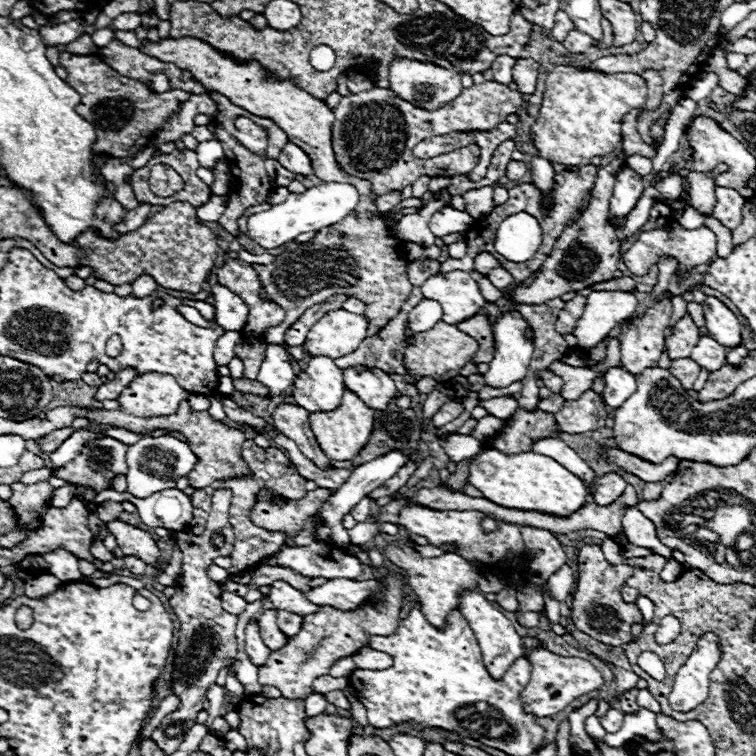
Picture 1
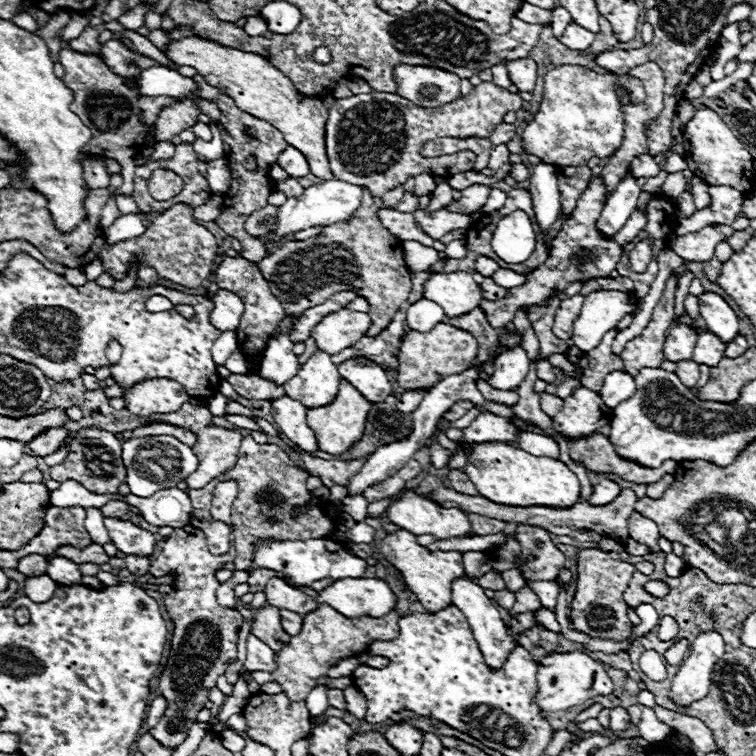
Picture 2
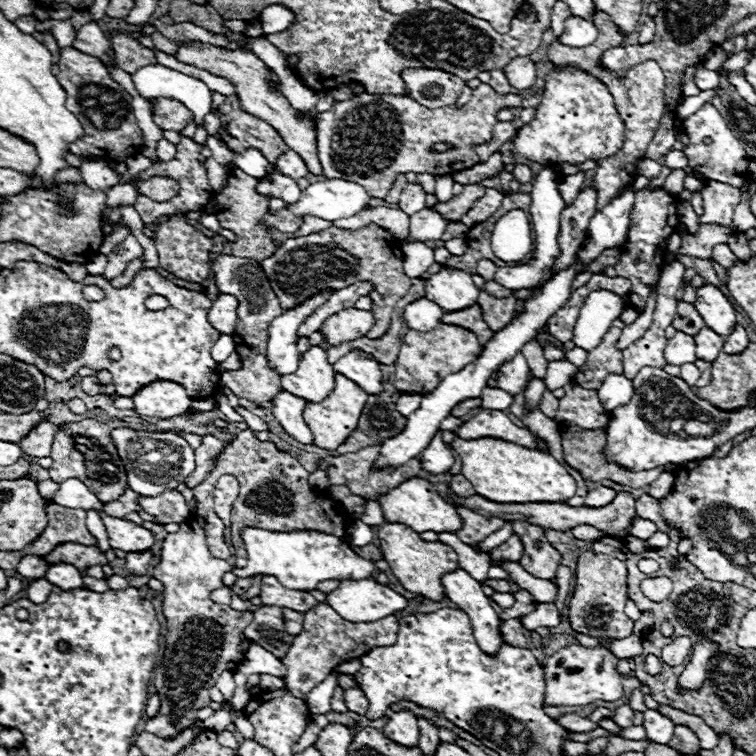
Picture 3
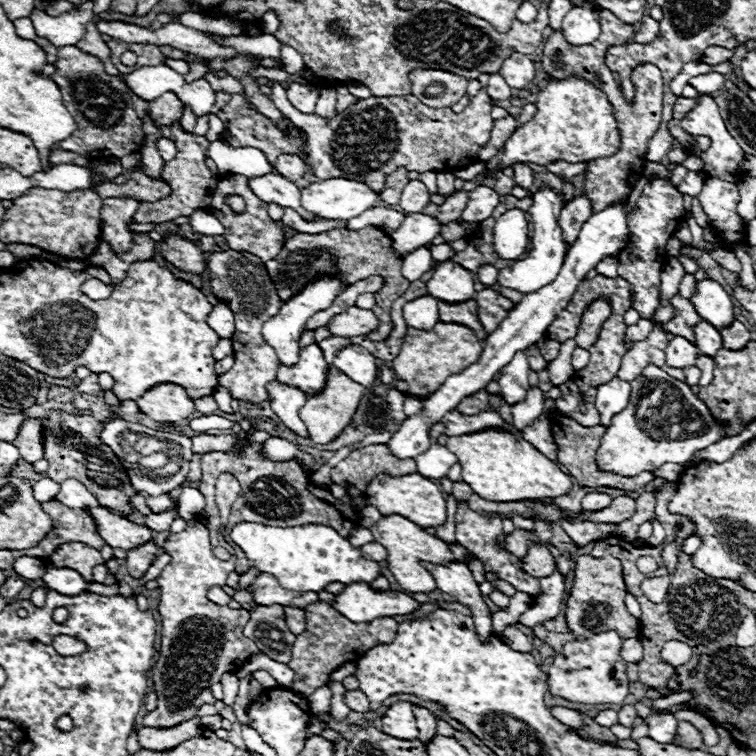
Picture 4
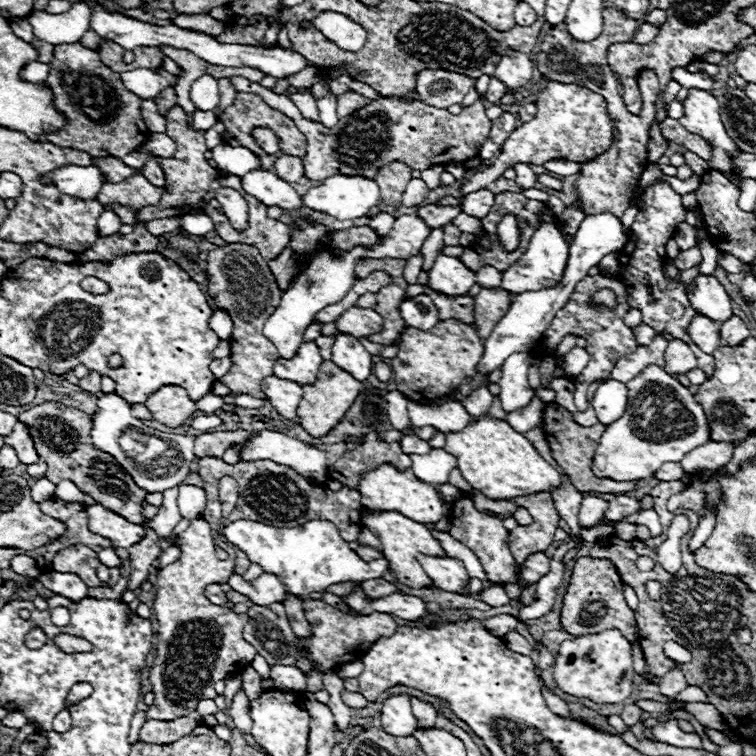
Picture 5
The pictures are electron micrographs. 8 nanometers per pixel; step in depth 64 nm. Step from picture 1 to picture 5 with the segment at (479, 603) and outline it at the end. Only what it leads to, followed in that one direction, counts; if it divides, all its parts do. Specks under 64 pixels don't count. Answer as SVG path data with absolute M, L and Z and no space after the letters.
M418 554L418 562L422 564L424 572L430 576L430 580L440 590L460 592L470 580L464 564L458 558L450 558L448 554L444 558L432 558L426 554Z

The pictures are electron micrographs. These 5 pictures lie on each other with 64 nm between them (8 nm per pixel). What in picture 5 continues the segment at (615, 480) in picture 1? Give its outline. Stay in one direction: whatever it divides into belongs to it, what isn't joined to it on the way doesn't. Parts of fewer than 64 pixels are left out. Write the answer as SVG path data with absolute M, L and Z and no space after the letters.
M586 496L582 500L582 508L578 514L580 528L592 528L600 522L604 522L604 512L608 510L608 502L598 496Z

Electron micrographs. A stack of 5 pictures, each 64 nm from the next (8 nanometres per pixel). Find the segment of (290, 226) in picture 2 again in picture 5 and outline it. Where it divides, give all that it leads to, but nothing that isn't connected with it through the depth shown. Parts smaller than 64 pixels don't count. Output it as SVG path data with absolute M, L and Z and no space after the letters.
M336 174L304 194L304 204L338 220L364 216L380 202L380 186L364 176Z

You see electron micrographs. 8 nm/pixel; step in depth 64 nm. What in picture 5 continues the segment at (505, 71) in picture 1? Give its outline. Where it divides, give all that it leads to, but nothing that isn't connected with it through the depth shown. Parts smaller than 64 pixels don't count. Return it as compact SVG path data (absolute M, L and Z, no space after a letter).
M492 78L490 86L488 86L488 92L484 94L484 100L492 102L492 104L498 104L500 98L502 98L502 94L504 94L504 90L506 90L506 86L498 78Z

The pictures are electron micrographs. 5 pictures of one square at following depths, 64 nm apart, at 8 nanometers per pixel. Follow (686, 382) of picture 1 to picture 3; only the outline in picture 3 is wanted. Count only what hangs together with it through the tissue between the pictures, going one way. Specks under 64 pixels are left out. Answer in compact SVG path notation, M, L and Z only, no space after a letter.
M688 364L688 366L680 366L682 368L682 380L688 382L688 386L694 386L696 380L700 378L700 370L694 366L694 364Z

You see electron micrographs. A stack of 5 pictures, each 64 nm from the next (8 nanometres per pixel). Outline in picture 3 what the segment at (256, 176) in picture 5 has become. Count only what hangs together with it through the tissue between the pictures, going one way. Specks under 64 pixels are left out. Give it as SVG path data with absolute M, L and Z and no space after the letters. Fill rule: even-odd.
M268 174L266 178L262 178L256 186L256 190L260 190L260 194L268 196L268 198L282 198L286 204L288 202L296 202L302 194L302 190L298 188L296 180L284 176L284 174ZM304 216L304 224L295 233L295 237L306 236L306 234L312 234L312 232L320 232L324 228L328 228L332 222L326 222L326 220L320 220L320 218L314 218L314 216Z

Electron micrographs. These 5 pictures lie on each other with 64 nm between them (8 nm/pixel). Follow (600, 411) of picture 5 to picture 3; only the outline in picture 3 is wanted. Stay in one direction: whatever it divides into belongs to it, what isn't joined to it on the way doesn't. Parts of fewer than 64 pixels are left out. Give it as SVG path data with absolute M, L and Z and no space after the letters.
M610 374L604 384L598 388L600 394L600 404L604 406L604 410L614 410L620 408L624 404L630 402L634 388L632 388L632 380L624 378L622 374Z

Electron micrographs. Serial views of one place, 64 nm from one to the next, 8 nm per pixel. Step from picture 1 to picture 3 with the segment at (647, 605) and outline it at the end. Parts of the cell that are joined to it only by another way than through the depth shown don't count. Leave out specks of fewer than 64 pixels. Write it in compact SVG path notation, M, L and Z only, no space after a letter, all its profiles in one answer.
M642 612L642 616L634 624L633 634L635 634L638 637L642 637L644 633L647 631L645 629L649 629L653 624L653 614L651 612Z

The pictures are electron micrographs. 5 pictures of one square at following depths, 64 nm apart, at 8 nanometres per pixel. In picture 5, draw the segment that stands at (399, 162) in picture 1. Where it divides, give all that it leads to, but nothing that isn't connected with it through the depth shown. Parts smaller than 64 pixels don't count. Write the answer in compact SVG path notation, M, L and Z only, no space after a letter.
M242 76L232 78L232 82L236 84L238 92L258 94L264 98L266 104L294 120L296 128L306 136L308 142L304 156L304 176L318 182L334 174L362 174L374 178L376 170L392 160L406 162L414 170L426 170L428 166L448 164L452 160L460 162L480 152L480 146L490 132L490 120L484 116L484 106L480 100L472 108L464 108L460 114L452 116L424 102L400 102L398 98L382 98L342 118L332 130L328 130L322 124L302 118L300 110L292 104L288 96L274 94L262 84L250 82Z

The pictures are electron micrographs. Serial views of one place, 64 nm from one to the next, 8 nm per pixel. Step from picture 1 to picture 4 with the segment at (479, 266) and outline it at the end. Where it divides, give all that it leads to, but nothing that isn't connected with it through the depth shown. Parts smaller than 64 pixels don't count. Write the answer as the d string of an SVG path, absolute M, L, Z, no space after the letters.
M490 264L480 266L480 270L476 272L476 276L478 276L478 280L480 280L484 286L494 286L494 284L498 284L498 270L496 270L494 266L490 266Z

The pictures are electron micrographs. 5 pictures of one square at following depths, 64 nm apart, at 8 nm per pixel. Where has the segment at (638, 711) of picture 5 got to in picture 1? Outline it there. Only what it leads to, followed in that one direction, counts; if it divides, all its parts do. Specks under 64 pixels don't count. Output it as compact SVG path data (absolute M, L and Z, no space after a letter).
M610 708L606 716L600 718L600 724L606 728L606 732L618 732L622 728L622 722L624 722L624 712L616 708Z

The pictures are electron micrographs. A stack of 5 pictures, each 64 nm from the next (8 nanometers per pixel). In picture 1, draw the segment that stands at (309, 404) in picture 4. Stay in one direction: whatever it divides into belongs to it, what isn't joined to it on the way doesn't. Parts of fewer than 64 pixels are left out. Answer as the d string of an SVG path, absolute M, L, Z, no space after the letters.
M344 388L344 398L336 410L330 412L316 412L308 416L308 422L312 426L312 432L324 450L324 454L332 460L352 460L358 450L368 442L372 426L374 426L374 410L364 406L356 394L352 394L348 388Z

